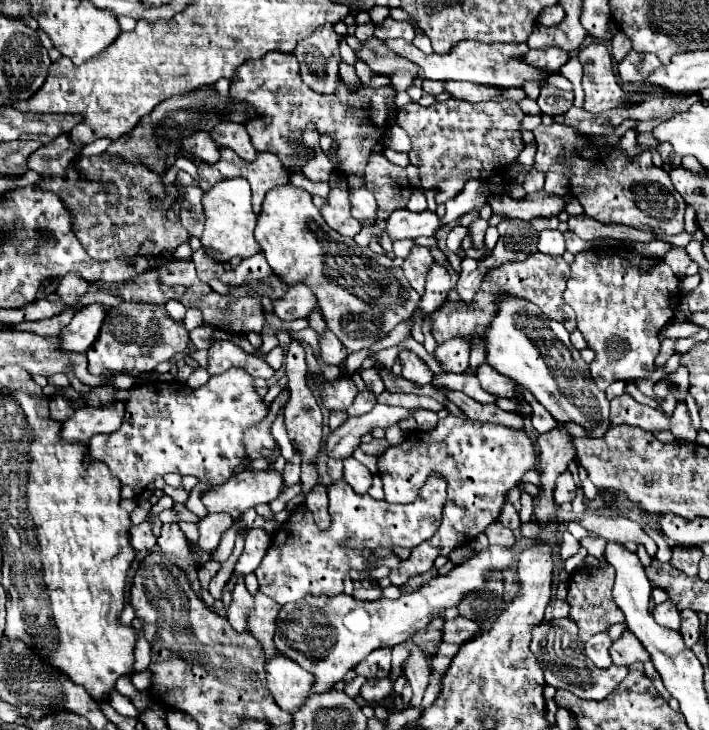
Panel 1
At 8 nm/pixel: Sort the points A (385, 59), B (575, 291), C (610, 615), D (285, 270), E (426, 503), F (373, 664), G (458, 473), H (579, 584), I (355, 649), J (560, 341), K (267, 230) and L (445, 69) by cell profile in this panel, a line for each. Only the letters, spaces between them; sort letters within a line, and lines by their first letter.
A
B
C H
D K
E
F
G
I
J
L

